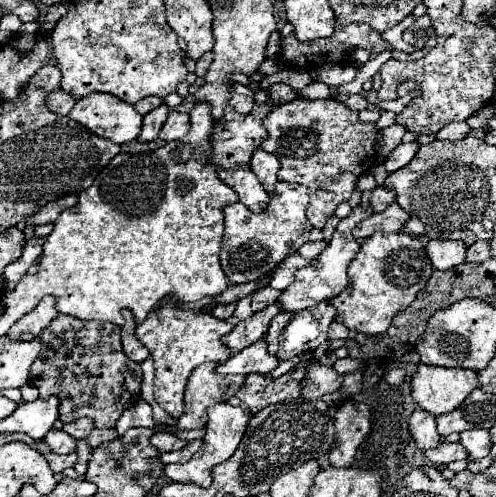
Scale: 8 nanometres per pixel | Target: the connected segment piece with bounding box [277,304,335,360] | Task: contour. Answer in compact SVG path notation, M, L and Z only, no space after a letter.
M325 304L321 312L299 312L283 330L277 356L291 360L303 352L313 352L321 342L327 340L327 328L335 320L335 308Z

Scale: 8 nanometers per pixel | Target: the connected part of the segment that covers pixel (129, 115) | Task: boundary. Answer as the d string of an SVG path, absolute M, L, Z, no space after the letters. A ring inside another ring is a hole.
M89 94L75 102L69 118L91 130L95 136L107 138L115 144L131 142L141 132L141 114L115 96Z

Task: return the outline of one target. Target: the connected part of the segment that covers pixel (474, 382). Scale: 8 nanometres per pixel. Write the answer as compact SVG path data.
M419 364L411 378L413 400L433 416L455 410L479 386L477 372Z

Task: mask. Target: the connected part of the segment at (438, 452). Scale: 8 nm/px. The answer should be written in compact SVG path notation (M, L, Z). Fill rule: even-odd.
M443 440L437 448L427 450L425 456L427 456L433 464L437 464L437 466L447 466L449 462L455 462L455 460L467 458L467 450L465 450L459 442L451 444L451 442L445 442L445 440Z

